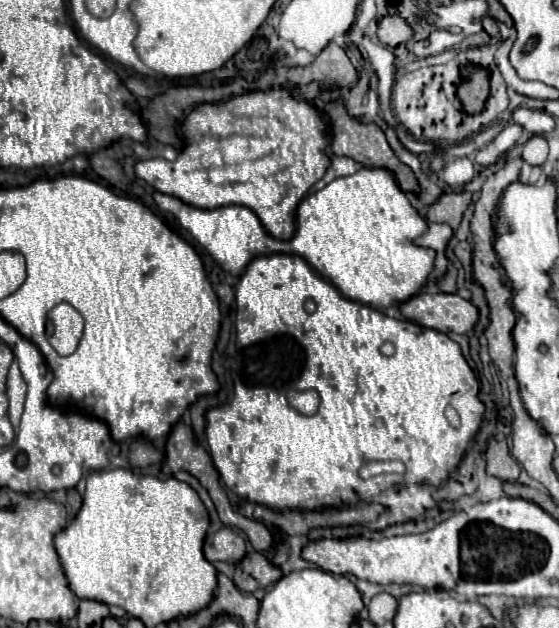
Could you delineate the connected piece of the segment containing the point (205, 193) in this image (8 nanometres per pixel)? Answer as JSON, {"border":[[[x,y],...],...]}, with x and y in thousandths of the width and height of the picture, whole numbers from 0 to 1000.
{"border":[[[501,140],[479,146],[444,146],[397,166],[361,166],[333,185],[326,194],[326,213],[333,232],[311,258],[297,258],[293,252],[247,258],[243,280],[272,293],[279,303],[315,312],[351,331],[379,334],[411,325],[440,328],[458,338],[472,363],[490,379],[522,379],[526,334],[533,322],[544,315],[551,299],[580,280],[590,261],[587,248],[580,245],[587,194],[562,169],[533,159],[533,143]]]}

